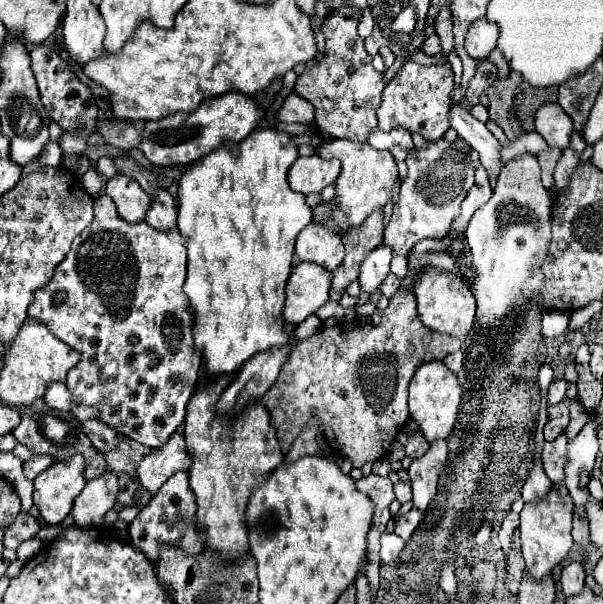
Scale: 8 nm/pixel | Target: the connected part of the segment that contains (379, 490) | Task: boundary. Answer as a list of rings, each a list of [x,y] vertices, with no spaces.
[[[367,475],[361,481],[355,483],[357,489],[361,493],[365,493],[373,503],[375,503],[375,511],[373,511],[372,528],[367,538],[367,553],[380,550],[380,535],[385,531],[387,521],[391,519],[389,513],[389,503],[395,499],[393,493],[393,483],[389,481],[389,477],[379,477],[379,475]]]

